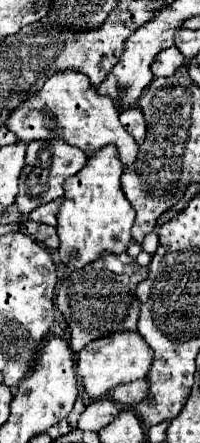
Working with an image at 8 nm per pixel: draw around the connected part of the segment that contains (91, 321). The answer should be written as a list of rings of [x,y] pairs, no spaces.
[[[126,261],[122,273],[112,273],[104,265],[86,265],[84,269],[72,271],[72,275],[62,283],[56,295],[56,305],[70,327],[70,349],[78,353],[90,341],[118,333],[136,331],[136,321],[140,313],[140,301],[136,297],[136,287],[148,277],[148,267],[140,267],[136,261]]]

